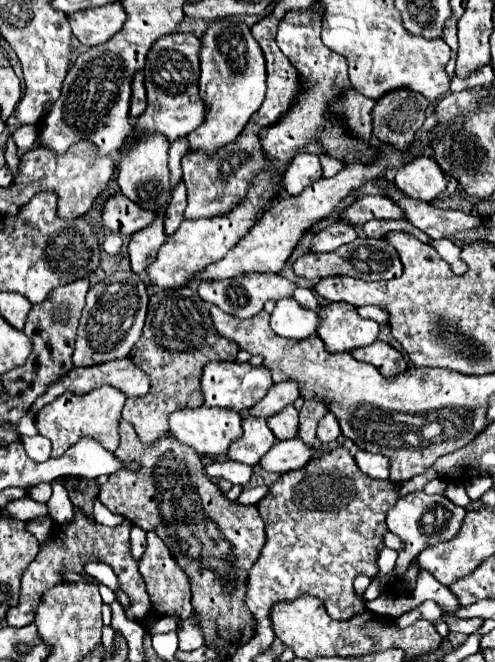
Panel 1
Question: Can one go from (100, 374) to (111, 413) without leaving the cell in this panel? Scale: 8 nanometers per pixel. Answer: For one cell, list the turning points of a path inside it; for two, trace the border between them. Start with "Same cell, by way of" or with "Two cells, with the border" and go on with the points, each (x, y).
Two cells, with the border (35, 415), (44, 406), (57, 400), (58, 396), (67, 391), (82, 395), (108, 385), (121, 390), (127, 397)

